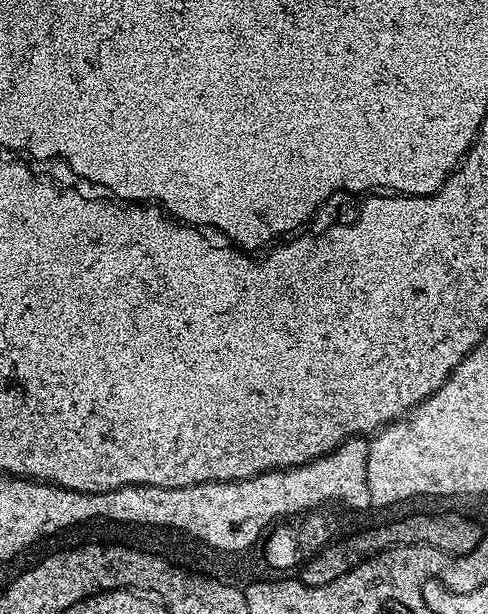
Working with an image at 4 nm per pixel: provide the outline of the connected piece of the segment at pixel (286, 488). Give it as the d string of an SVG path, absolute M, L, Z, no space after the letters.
M365 437L350 438L342 442L330 454L305 462L303 466L291 466L289 470L272 470L269 474L258 474L248 478L248 508L258 508L258 522L263 522L267 527L279 520L289 519L291 516L303 515L309 511L326 508L329 502L339 502L342 506L355 506L355 511L367 509L370 502L368 492L368 448L369 441Z

